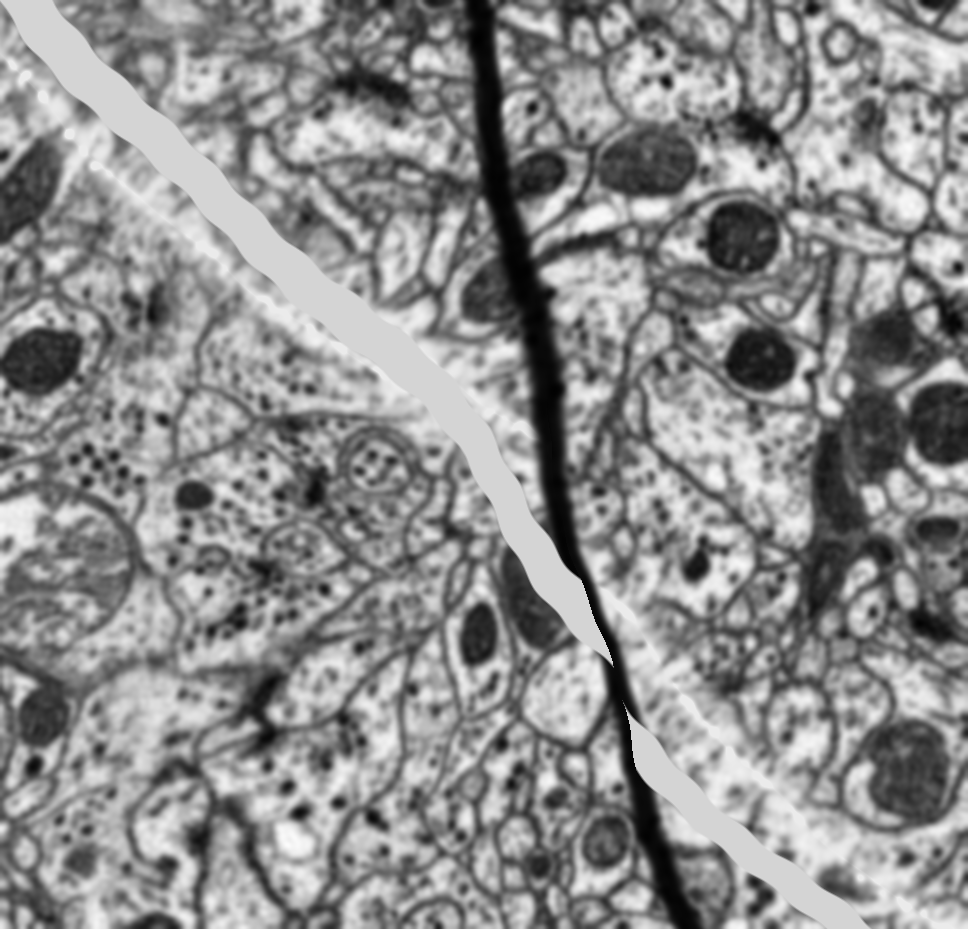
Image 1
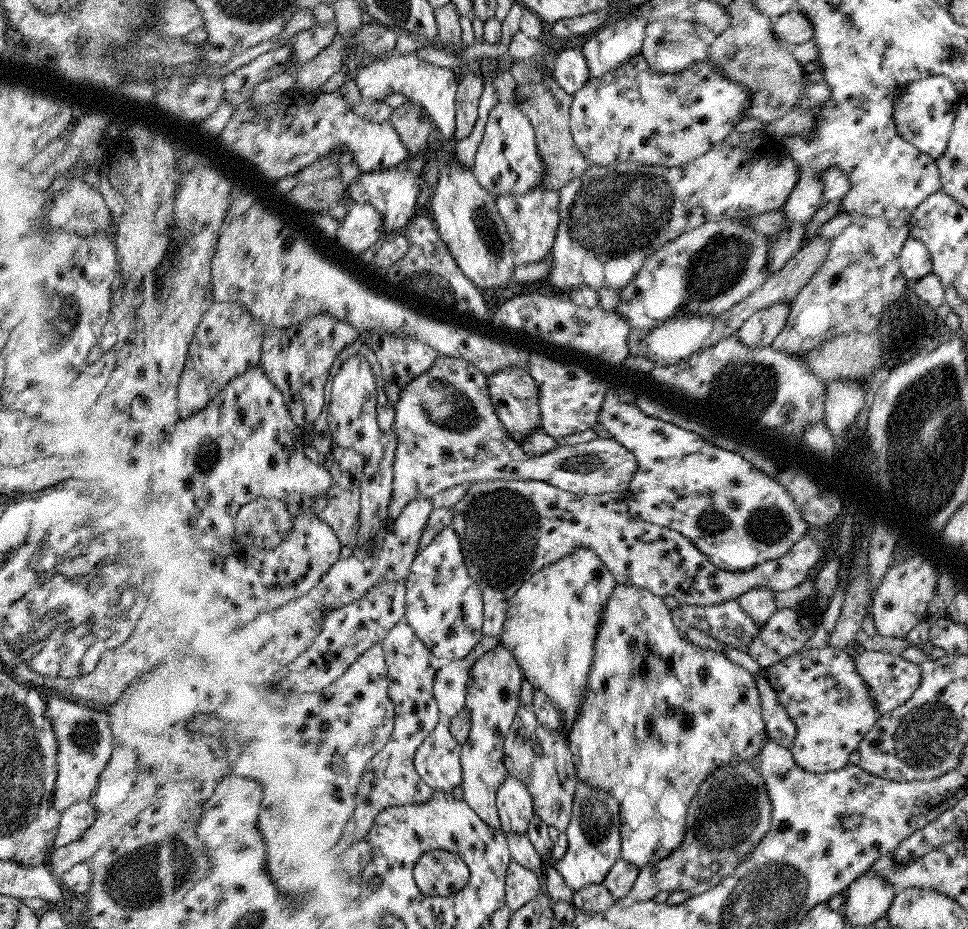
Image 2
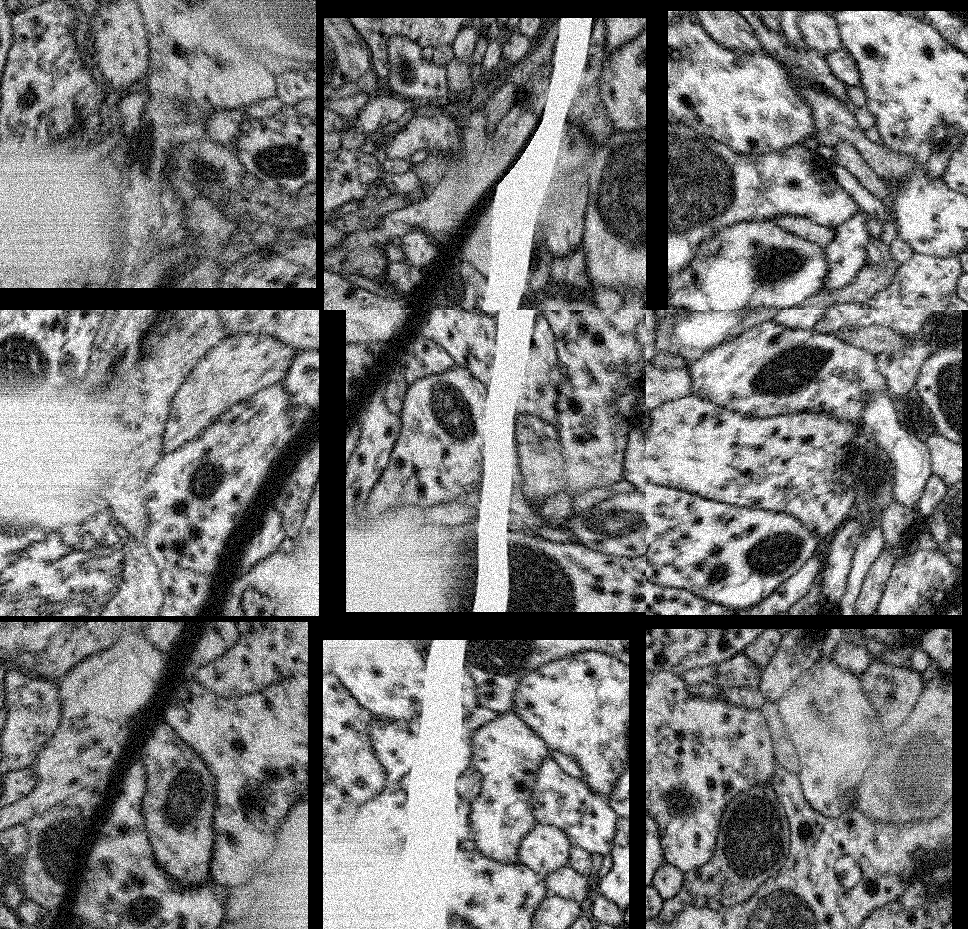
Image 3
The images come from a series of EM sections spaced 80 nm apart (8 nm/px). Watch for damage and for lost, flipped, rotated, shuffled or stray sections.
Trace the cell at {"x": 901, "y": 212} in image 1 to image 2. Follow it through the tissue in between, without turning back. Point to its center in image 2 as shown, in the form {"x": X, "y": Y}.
{"x": 881, "y": 32}

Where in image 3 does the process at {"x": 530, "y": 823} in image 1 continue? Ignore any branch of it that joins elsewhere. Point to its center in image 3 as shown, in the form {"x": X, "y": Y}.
{"x": 546, "y": 849}

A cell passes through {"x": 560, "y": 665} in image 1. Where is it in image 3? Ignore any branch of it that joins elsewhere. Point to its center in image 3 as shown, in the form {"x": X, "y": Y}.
{"x": 581, "y": 706}

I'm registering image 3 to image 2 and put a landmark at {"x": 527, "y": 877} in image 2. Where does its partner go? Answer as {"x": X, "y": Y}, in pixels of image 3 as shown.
{"x": 562, "y": 903}

